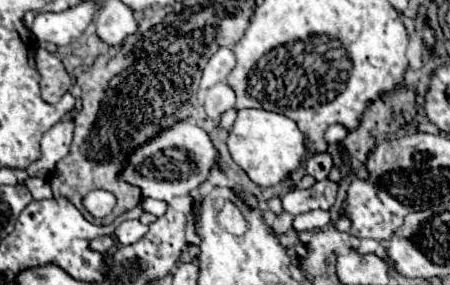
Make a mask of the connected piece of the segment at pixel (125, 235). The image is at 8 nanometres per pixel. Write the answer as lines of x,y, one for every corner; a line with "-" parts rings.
126,220
116,228
114,236
120,240
120,244
128,246
138,242
146,232
148,232
148,226
144,226
140,220

